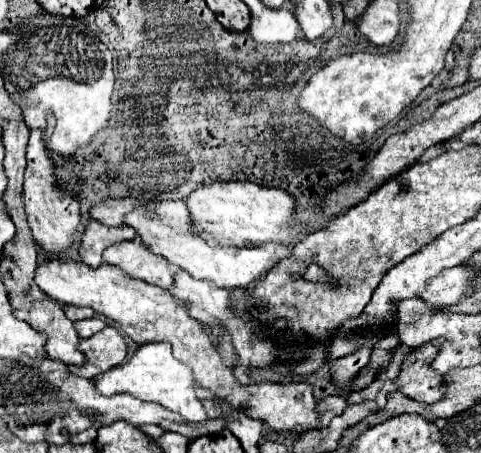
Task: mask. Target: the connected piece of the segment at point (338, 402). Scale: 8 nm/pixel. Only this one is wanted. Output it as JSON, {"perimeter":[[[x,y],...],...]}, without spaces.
{"perimeter":[[[327,396],[327,398],[319,400],[319,402],[317,402],[317,414],[319,414],[319,420],[321,420],[319,428],[327,426],[327,424],[329,424],[335,416],[339,416],[347,406],[349,406],[349,404],[347,404],[345,396]]]}

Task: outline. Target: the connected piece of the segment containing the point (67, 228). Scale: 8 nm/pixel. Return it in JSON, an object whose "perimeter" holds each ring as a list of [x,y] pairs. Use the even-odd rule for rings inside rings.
{"perimeter":[[[49,112],[47,116],[47,128],[43,130],[31,130],[29,146],[27,146],[27,168],[25,168],[25,182],[23,182],[23,202],[25,202],[25,214],[27,222],[33,230],[33,238],[43,244],[47,252],[53,256],[59,256],[61,250],[65,250],[71,244],[73,232],[79,226],[79,202],[73,194],[63,192],[57,186],[55,176],[55,162],[49,156],[49,150],[45,146],[45,140],[51,136],[55,126],[55,118]]]}

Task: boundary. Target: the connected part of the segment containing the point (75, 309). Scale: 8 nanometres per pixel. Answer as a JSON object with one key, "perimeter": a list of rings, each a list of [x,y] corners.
{"perimeter":[[[63,306],[63,310],[65,310],[65,316],[67,316],[71,322],[85,320],[85,318],[93,318],[93,316],[95,316],[95,310],[93,310],[93,308],[81,308],[81,306]]]}

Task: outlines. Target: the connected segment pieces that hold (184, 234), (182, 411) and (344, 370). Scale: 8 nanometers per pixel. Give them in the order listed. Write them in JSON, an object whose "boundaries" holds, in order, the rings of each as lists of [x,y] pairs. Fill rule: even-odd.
{"boundaries":[[[[159,200],[147,204],[141,202],[135,210],[131,210],[125,216],[125,224],[135,228],[137,236],[151,252],[167,258],[173,266],[187,270],[193,278],[211,280],[221,288],[239,288],[247,286],[255,278],[261,278],[265,274],[267,256],[273,256],[273,244],[243,246],[243,248],[209,246],[209,242],[203,240],[203,236],[193,232],[193,224],[189,224],[189,214],[185,212],[183,202],[171,202],[171,200]]],[[[165,342],[143,344],[127,362],[97,376],[93,384],[95,384],[97,392],[103,396],[113,396],[113,394],[125,392],[139,400],[157,402],[157,404],[165,406],[167,410],[177,412],[181,418],[185,418],[189,422],[201,422],[207,418],[203,404],[197,400],[197,396],[193,392],[195,378],[193,378],[191,370],[171,354],[171,344],[165,344]]],[[[359,348],[357,352],[349,356],[333,360],[331,362],[331,382],[337,388],[343,388],[345,384],[349,384],[355,378],[355,374],[369,362],[369,354],[371,354],[371,348]]]]}

